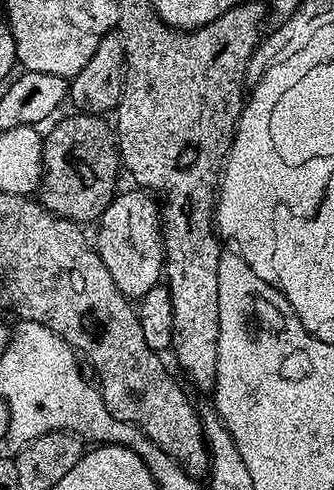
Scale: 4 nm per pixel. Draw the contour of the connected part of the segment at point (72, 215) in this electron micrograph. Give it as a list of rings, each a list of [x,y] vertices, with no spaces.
[[[71,112],[43,139],[43,178],[37,200],[49,212],[70,222],[94,223],[115,199],[121,175],[116,135],[106,117],[86,112]]]

